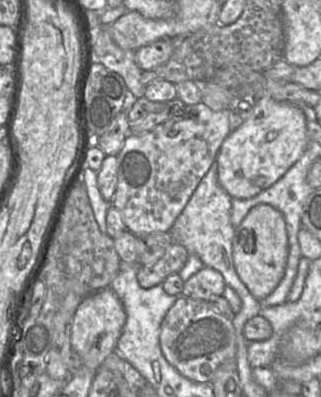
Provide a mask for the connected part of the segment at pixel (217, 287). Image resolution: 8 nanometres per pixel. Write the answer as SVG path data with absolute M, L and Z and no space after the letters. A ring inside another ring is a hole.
M204 266L184 282L181 295L209 301L211 298L221 296L225 287L222 274L213 268Z

